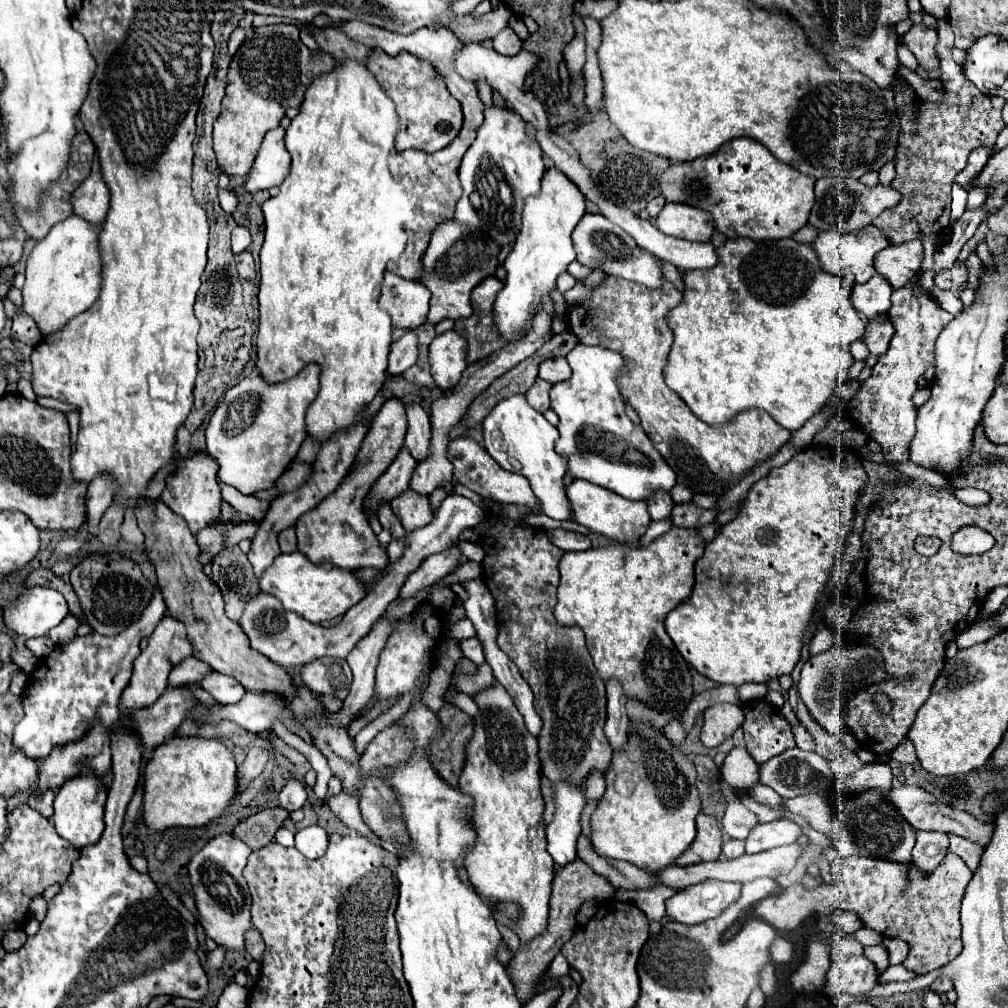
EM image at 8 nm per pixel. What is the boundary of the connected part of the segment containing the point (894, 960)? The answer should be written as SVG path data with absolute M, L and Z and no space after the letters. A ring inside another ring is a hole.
M886 939L884 947L888 949L888 955L890 955L888 961L890 961L890 965L902 963L906 959L906 955L908 955L908 945L904 941L900 941L900 939Z

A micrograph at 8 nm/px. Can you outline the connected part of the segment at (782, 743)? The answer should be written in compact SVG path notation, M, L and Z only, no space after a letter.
M766 699L744 701L740 707L744 711L744 741L748 753L758 765L766 763L786 749L796 747L792 727L778 707Z

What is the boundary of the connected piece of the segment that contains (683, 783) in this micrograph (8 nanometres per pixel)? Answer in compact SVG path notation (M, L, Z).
M636 723L628 733L628 747L612 757L604 773L606 793L590 817L594 851L634 863L648 873L672 865L696 835L694 819L702 811L696 777L694 763L678 745L670 743L658 727Z

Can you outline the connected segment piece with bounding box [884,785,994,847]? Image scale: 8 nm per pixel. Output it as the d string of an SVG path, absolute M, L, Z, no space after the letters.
M902 785L902 787L894 787L890 791L884 793L884 799L888 799L888 803L892 803L892 807L896 807L896 811L900 811L900 815L904 815L904 819L916 829L916 831L940 831L940 833L954 833L954 835L962 835L964 839L970 839L972 843L978 843L980 847L986 847L992 839L992 831L994 831L994 823L988 821L980 821L970 813L952 809L940 801L936 801L930 793L926 793L920 787L910 787L910 785Z

